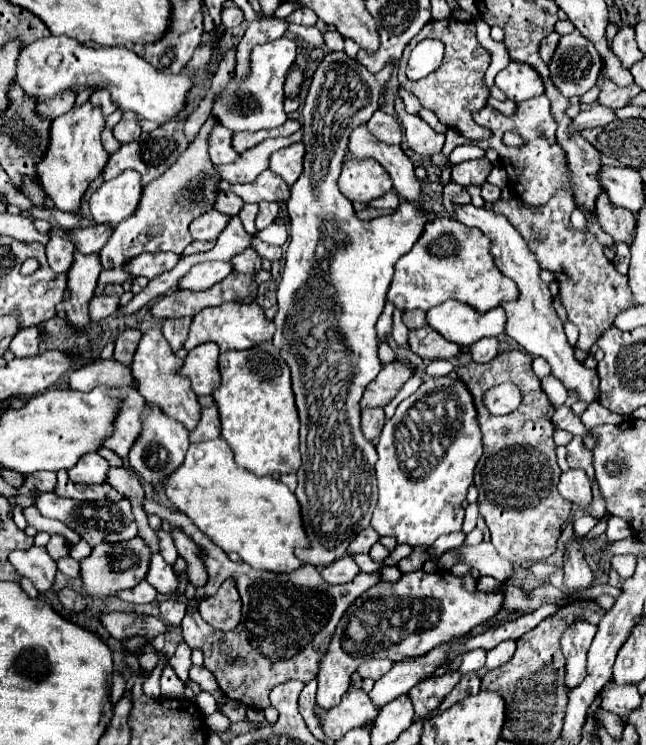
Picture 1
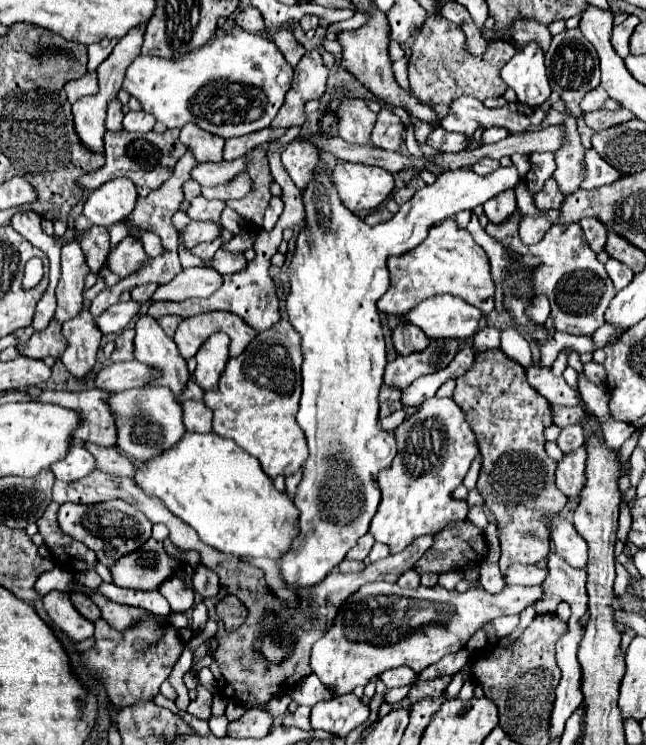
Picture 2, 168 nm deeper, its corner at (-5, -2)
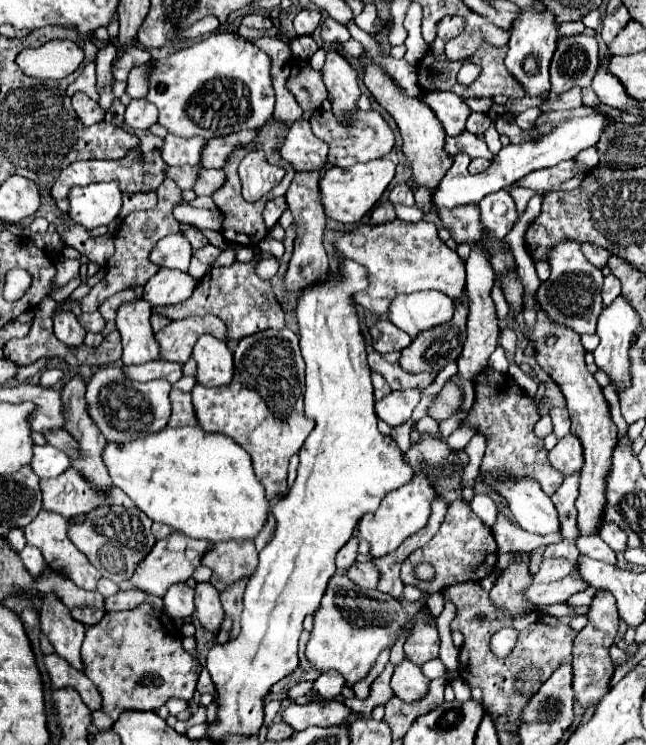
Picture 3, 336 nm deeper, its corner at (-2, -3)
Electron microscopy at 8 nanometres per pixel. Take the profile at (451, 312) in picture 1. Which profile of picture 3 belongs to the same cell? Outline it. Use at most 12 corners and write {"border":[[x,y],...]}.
{"border":[[441,291],[397,295],[389,321],[409,337],[447,323]]}

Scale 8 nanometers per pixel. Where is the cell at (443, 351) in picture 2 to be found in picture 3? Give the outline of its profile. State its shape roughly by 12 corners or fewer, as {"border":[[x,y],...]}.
{"border":[[465,301],[451,323],[417,335],[401,353],[409,373],[441,371],[467,337]]}

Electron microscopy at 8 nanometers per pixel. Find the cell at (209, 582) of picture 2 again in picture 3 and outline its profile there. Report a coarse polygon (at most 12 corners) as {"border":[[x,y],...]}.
{"border":[[211,583],[195,587],[195,617],[219,633],[225,611]]}

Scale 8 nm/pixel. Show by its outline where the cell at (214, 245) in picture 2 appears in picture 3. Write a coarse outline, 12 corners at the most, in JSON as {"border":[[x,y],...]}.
{"border":[[181,225],[179,233],[187,237],[193,249],[205,247],[207,237],[191,225]]}

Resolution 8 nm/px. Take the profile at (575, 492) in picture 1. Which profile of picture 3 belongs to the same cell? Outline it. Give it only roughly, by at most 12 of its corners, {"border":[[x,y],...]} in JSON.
{"border":[[573,433],[559,439],[549,461],[565,477],[583,467],[583,447]]}

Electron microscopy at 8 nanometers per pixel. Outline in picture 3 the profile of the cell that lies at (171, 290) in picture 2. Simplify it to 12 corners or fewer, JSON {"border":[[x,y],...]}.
{"border":[[159,269],[143,287],[143,299],[175,305],[195,291],[197,279]]}

